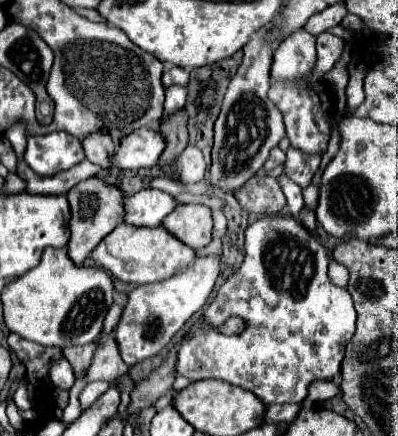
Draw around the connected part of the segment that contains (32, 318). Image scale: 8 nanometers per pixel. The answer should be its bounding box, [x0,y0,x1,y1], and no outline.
[1,247,113,349]

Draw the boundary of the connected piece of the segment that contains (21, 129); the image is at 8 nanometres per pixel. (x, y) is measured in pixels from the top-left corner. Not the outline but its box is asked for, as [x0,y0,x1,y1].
[6,121,26,160]

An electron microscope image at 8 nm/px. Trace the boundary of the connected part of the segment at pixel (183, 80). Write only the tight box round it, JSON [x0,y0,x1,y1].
[161,65,189,87]

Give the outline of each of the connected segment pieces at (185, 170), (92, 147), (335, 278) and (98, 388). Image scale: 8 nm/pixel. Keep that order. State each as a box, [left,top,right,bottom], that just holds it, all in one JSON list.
[[175,145,207,183],[81,133,115,171],[329,259,349,287],[79,381,111,411]]

